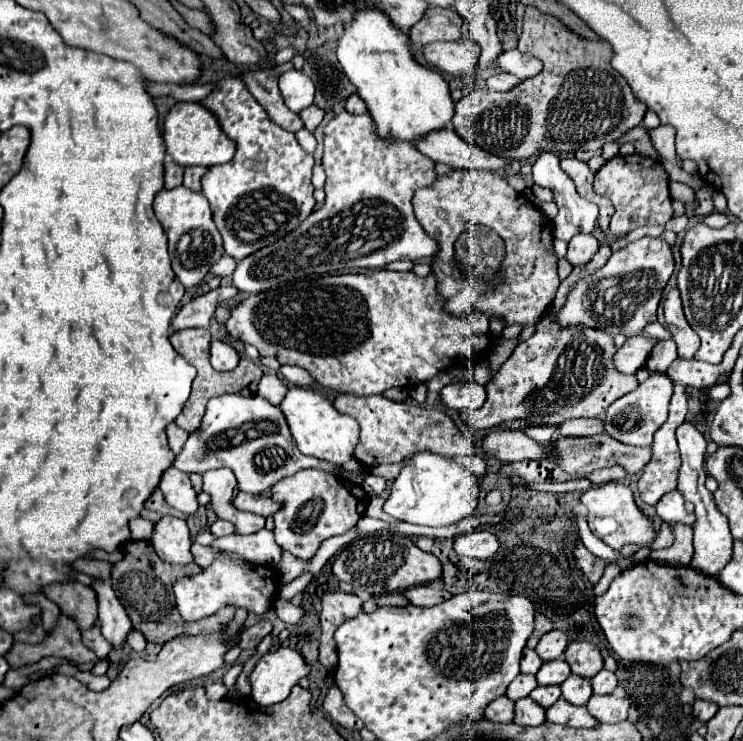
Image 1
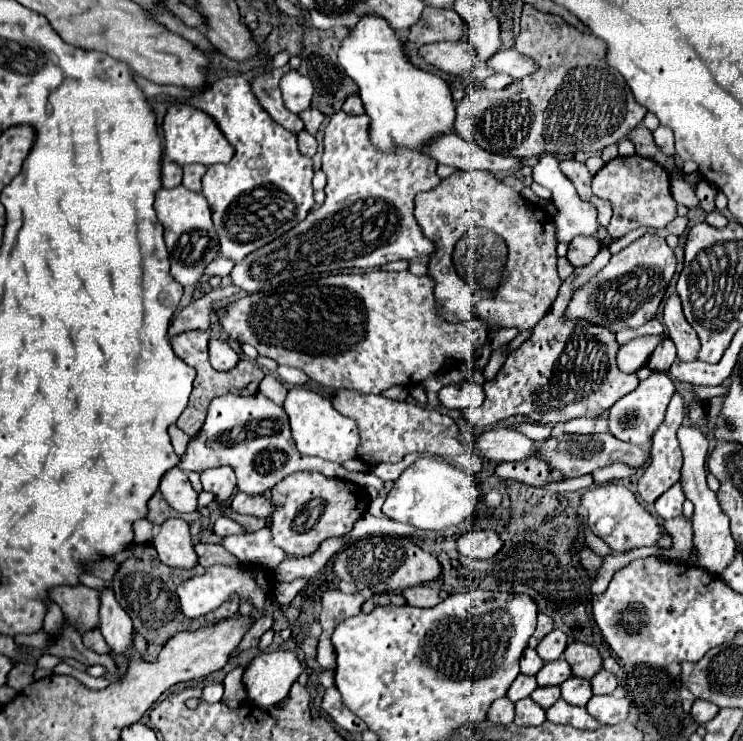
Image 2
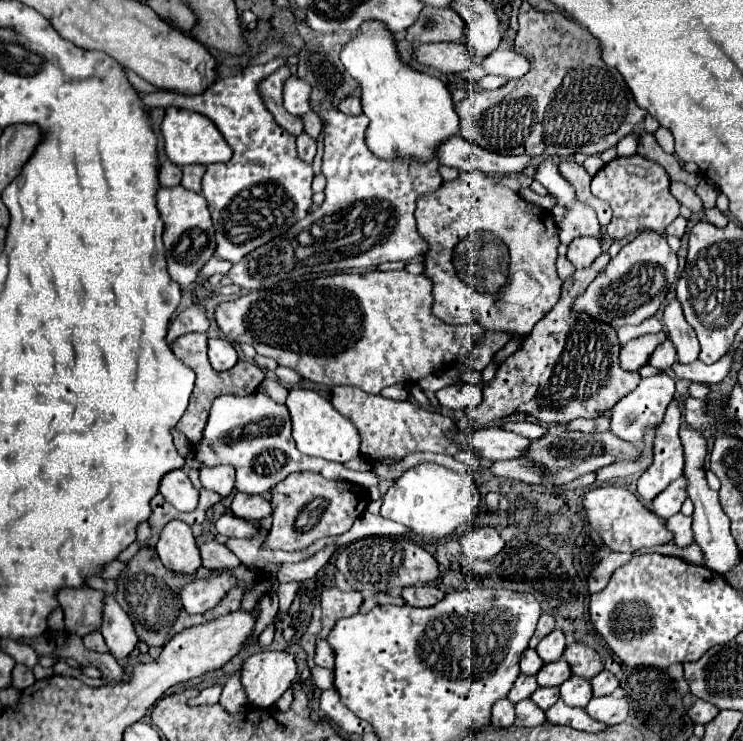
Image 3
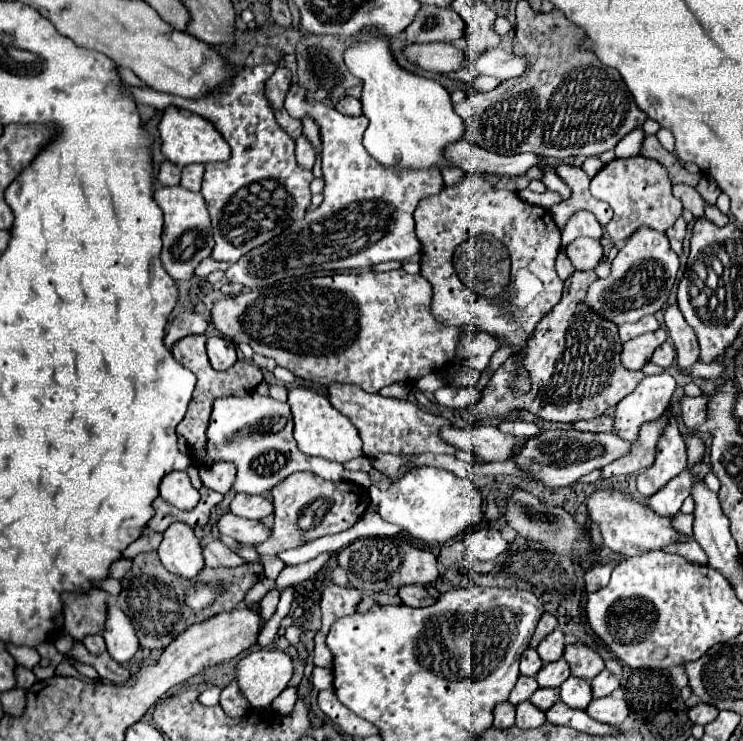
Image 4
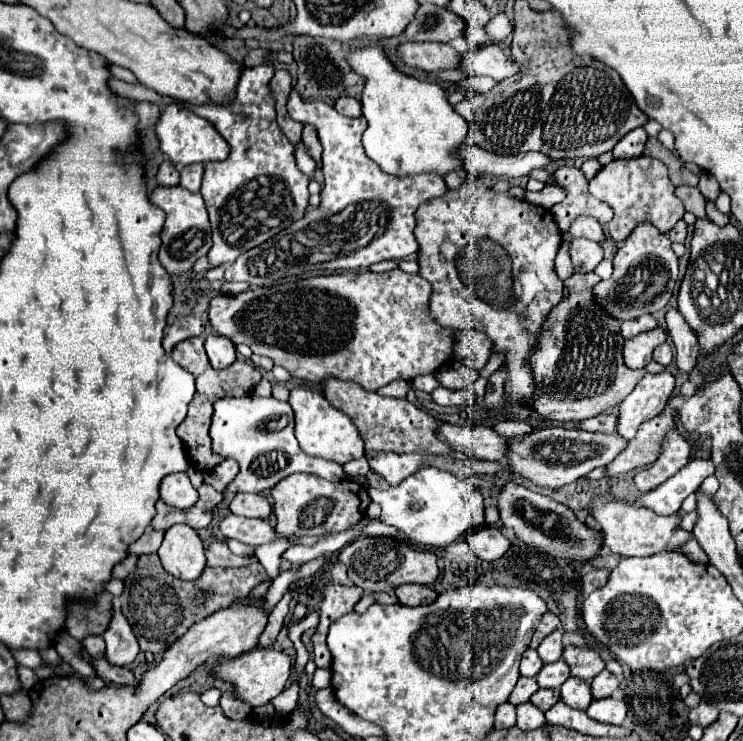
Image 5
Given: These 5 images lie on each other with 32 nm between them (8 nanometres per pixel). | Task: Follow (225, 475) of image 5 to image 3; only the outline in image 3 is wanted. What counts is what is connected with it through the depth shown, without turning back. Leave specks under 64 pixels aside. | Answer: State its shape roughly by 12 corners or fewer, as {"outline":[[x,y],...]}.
{"outline":[[214,466],[200,470],[204,488],[230,496],[234,468]]}

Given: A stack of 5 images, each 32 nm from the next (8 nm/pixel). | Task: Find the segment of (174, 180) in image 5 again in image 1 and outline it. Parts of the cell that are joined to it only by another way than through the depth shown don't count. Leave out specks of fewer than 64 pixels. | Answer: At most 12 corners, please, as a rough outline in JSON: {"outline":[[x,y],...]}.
{"outline":[[166,162],[166,188],[182,184],[184,168]]}

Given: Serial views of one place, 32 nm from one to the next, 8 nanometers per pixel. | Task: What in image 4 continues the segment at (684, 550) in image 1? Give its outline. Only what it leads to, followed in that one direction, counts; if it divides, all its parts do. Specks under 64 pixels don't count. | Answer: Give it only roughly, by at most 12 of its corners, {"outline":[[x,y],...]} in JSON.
{"outline":[[678,512],[672,528],[680,532],[680,544],[692,538],[692,514]]}

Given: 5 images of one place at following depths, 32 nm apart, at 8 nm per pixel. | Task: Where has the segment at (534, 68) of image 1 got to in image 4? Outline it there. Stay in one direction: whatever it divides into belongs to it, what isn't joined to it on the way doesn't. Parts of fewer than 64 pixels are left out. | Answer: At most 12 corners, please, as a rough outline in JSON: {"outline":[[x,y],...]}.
{"outline":[[502,48],[470,58],[470,68],[500,80],[522,76],[524,58]]}

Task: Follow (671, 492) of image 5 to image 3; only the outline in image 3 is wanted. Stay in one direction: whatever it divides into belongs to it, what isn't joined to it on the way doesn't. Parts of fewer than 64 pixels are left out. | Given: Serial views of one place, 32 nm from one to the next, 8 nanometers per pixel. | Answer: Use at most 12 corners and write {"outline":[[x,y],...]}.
{"outline":[[684,476],[654,500],[654,512],[668,520],[688,498]]}

